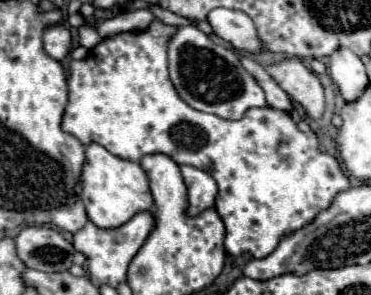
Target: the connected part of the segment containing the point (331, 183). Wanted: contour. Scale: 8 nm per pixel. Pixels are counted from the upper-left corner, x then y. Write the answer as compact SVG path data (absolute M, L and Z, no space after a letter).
M154 18L150 22L150 26L142 32L122 32L122 34L114 34L106 40L102 40L100 44L96 44L88 56L84 60L72 60L70 66L68 66L68 88L70 88L70 96L68 96L68 104L66 104L66 112L64 112L64 118L62 118L62 130L76 136L84 146L90 144L90 142L96 142L100 146L104 146L108 152L112 152L114 156L118 158L124 158L124 160L132 160L132 162L138 162L142 156L146 154L166 154L170 156L176 164L188 164L188 166L196 166L200 170L206 170L208 174L214 176L216 184L218 184L218 196L216 196L216 212L220 214L224 226L226 226L226 240L224 240L224 246L226 246L226 252L232 254L232 256L240 256L242 252L250 252L254 258L266 258L270 256L278 242L290 234L294 234L296 230L300 230L302 226L314 222L314 218L322 212L322 210L328 210L330 208L330 202L334 200L336 194L340 194L342 190L348 190L350 184L348 184L348 178L344 176L344 172L340 170L340 164L334 156L330 154L324 154L318 150L318 138L316 134L310 130L310 132L300 132L298 126L294 124L294 120L290 118L288 112L282 112L282 110L274 110L274 108L250 108L240 120L224 120L224 118L218 118L214 114L206 114L206 112L198 112L194 108L190 108L180 96L178 92L174 90L170 78L168 78L168 58L166 58L166 50L168 50L168 44L170 44L170 38L176 34L176 26L170 26L166 22L162 22L160 18Z

